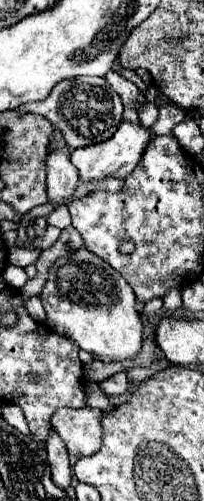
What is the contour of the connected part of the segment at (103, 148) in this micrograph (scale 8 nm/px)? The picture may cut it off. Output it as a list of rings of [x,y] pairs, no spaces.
[[[123,122],[117,132],[101,142],[101,144],[93,144],[93,146],[85,146],[85,148],[77,148],[71,152],[71,162],[73,166],[77,168],[79,172],[79,180],[83,182],[89,182],[89,180],[101,180],[101,178],[125,178],[127,174],[131,174],[137,166],[137,162],[141,160],[141,154],[145,152],[145,146],[149,144],[151,140],[151,134],[149,134],[149,128],[141,126],[141,124],[129,124],[129,122]]]

